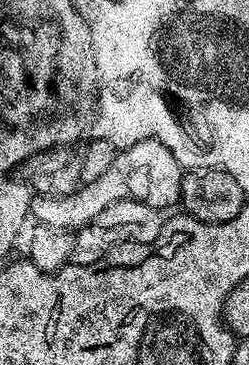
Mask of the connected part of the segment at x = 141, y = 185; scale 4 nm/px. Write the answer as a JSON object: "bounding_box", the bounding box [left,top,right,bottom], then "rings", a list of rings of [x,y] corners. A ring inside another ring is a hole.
{"bounding_box":[32,141,181,231],"rings":[[[143,141],[120,150],[117,158],[107,167],[107,172],[99,175],[95,183],[84,183],[66,197],[41,197],[34,200],[32,216],[41,220],[42,226],[62,231],[80,231],[90,225],[111,203],[120,201],[138,201],[162,211],[168,210],[168,205],[176,206],[181,199],[181,164],[170,153],[165,152],[160,145]]]}

